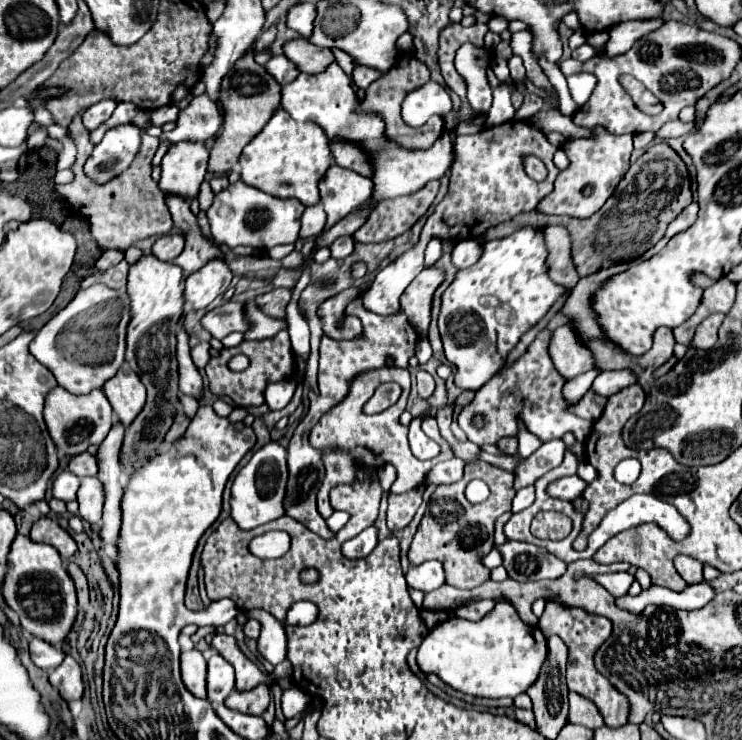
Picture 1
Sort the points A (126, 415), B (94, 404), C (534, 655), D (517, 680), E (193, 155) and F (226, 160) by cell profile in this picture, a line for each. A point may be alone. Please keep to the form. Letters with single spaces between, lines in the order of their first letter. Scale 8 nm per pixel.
A
B
C D
E
F

